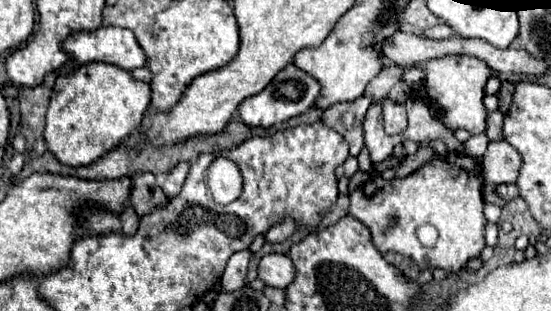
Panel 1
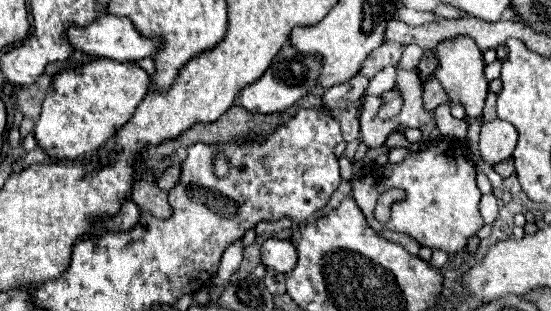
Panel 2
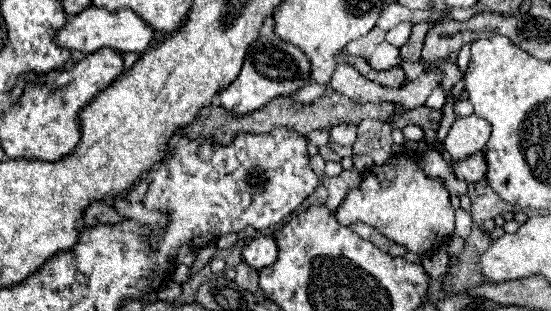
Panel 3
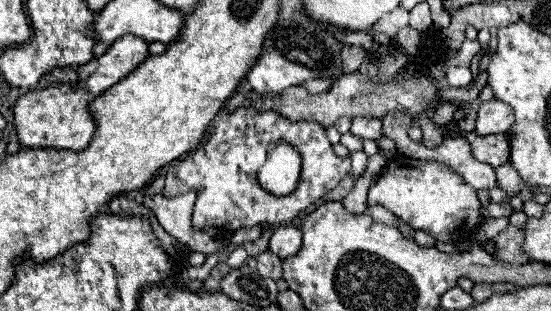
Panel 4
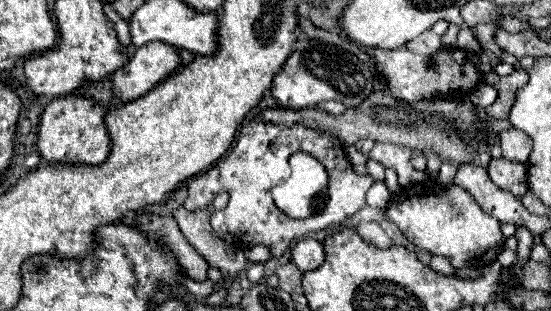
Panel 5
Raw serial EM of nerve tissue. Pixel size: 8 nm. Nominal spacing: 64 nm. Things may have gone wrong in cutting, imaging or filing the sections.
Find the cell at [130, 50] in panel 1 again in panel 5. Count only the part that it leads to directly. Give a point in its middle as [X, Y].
[165, 18]

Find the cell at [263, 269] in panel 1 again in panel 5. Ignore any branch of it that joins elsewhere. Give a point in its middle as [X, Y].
[308, 255]

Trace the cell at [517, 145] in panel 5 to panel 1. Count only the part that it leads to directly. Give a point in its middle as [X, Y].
[502, 165]

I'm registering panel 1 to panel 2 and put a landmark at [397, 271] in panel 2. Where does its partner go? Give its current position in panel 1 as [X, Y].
[397, 292]

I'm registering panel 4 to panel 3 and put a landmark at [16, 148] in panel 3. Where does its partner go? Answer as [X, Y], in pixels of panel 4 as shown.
[37, 137]

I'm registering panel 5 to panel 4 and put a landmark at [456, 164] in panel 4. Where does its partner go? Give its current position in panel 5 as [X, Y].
[478, 193]

